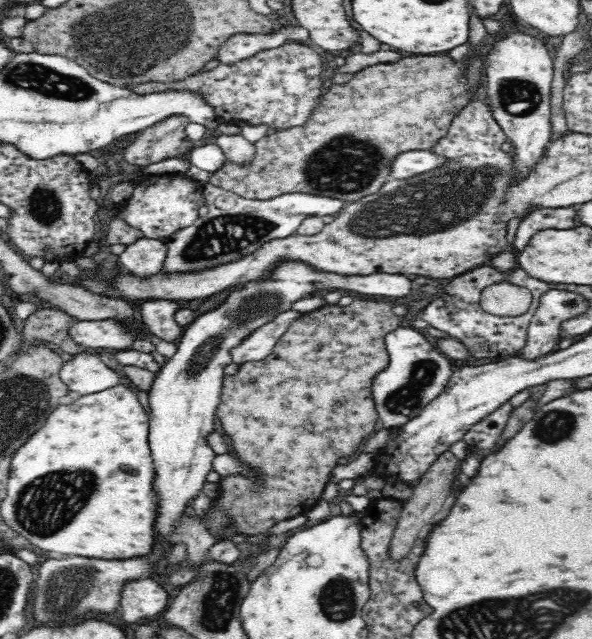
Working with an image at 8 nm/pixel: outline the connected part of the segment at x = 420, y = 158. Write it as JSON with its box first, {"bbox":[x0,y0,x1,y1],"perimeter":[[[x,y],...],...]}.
{"bbox":[391,150,446,180],"perimeter":[[[414,150],[399,153],[391,161],[391,175],[394,180],[404,180],[420,173],[432,171],[446,163],[445,157],[440,157],[431,150]]]}

